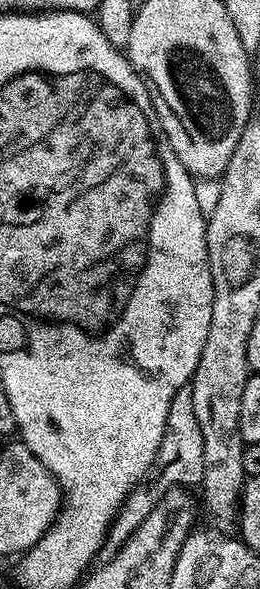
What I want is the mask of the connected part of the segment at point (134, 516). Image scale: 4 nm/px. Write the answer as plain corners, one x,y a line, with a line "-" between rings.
191,386
178,389
174,393
174,401
170,401
170,413
166,413
166,429
162,433
162,441
158,445
158,453
154,457
152,467
143,481
124,499
123,505
112,519
108,528
106,547
109,552
120,550
126,540
154,513
154,509
166,493
175,487
196,489
200,487
202,473
206,469
206,457
202,446
202,429
198,425
198,416
194,414
194,397

